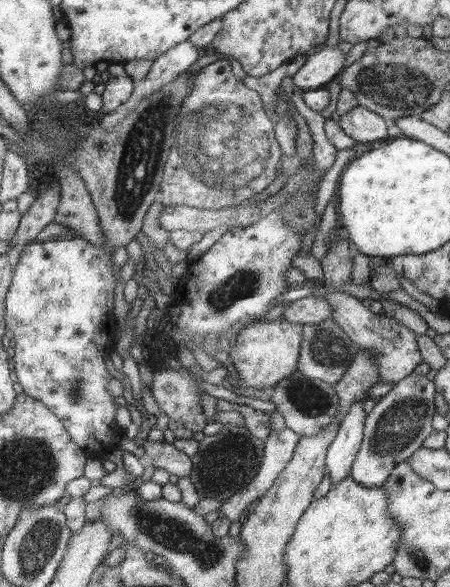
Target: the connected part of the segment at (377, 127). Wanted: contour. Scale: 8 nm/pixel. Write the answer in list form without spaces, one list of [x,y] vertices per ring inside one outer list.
[[[363,106],[353,107],[339,121],[341,129],[355,140],[357,147],[377,143],[379,139],[389,137],[389,124],[384,117]]]

